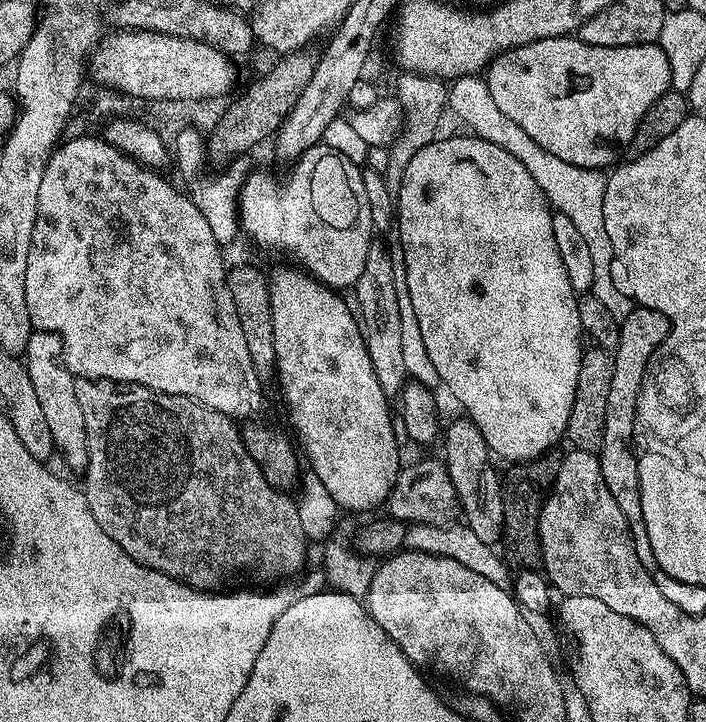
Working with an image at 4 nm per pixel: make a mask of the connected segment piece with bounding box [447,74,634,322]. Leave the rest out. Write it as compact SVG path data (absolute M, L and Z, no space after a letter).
M483 75L460 76L457 80L451 81L448 84L447 111L451 115L453 112L468 127L465 129L471 135L482 138L494 146L502 146L502 150L506 150L506 154L514 154L514 158L518 158L518 162L522 162L522 166L526 166L526 170L533 176L534 182L538 182L538 186L544 197L548 199L549 205L556 212L566 214L566 218L570 218L570 222L574 222L574 226L578 226L578 230L590 250L590 259L594 262L594 282L592 283L591 295L596 296L598 302L602 302L602 306L606 306L606 310L610 310L610 314L614 314L616 321L625 320L632 313L634 301L621 285L621 289L616 285L616 280L612 277L612 264L614 268L616 255L614 254L614 246L610 246L610 234L606 234L606 222L602 218L602 202L606 198L605 173L595 168L583 168L582 166L574 166L570 162L562 162L562 158L557 158L555 154L542 150L542 146L538 146L538 142L534 142L534 138L530 138L530 134L526 134L526 130L522 130L522 126L518 126L518 122L506 118L506 114L502 114L502 110L498 110L498 105L490 94L487 79Z

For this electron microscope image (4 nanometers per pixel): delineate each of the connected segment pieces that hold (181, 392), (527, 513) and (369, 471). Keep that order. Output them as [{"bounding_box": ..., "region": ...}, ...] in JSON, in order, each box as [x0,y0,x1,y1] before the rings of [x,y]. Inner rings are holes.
[{"bounding_box":[26,136,264,418],"region":[[[80,136],[77,140],[65,139],[48,159],[42,187],[38,190],[38,218],[34,218],[34,234],[30,238],[30,254],[26,258],[26,310],[30,310],[30,322],[37,332],[58,334],[64,355],[62,362],[72,375],[86,380],[116,380],[120,384],[141,384],[162,394],[185,396],[197,400],[224,416],[239,418],[252,416],[264,404],[264,392],[260,389],[261,373],[257,372],[246,346],[246,334],[242,334],[242,322],[238,322],[238,310],[234,306],[232,291],[228,288],[228,272],[224,268],[222,246],[210,231],[202,210],[191,195],[179,192],[168,180],[163,180],[151,168],[145,168],[137,160],[110,146],[107,140],[92,136]]]},{"bounding_box":[502,454,561,570],"region":[[[545,454],[533,460],[522,460],[511,465],[508,473],[502,476],[504,494],[505,526],[502,541],[502,556],[513,569],[532,570],[541,563],[540,558],[540,511],[544,500],[552,490],[552,483],[560,469],[561,457],[556,454]]]},{"bounding_box":[268,266,402,512],"region":[[[291,266],[292,268],[280,268],[276,273],[271,273],[270,283],[268,286],[268,293],[270,294],[270,311],[272,312],[272,333],[274,334],[274,354],[276,355],[276,366],[274,369],[275,375],[280,375],[280,392],[284,395],[284,404],[288,407],[288,416],[292,419],[292,428],[296,431],[295,439],[298,441],[300,439],[299,447],[302,449],[304,447],[304,452],[308,455],[308,464],[307,467],[311,470],[311,472],[317,476],[318,478],[322,478],[322,486],[326,486],[326,494],[330,494],[330,498],[334,498],[334,502],[336,503],[337,509],[343,510],[344,508],[348,512],[368,512],[371,508],[376,508],[385,503],[388,499],[388,495],[390,494],[390,490],[394,486],[394,482],[396,481],[396,477],[399,476],[400,470],[402,467],[402,461],[400,461],[400,448],[396,445],[396,432],[398,436],[398,428],[392,425],[392,412],[388,409],[388,404],[390,404],[390,398],[386,393],[383,392],[382,387],[378,384],[378,377],[374,372],[374,365],[370,360],[370,354],[367,353],[367,342],[364,340],[364,333],[361,327],[361,321],[358,319],[357,313],[354,311],[353,305],[347,304],[346,301],[343,300],[341,293],[334,288],[327,288],[324,284],[318,283],[318,281],[308,275],[307,272],[301,270],[299,267]]]}]

